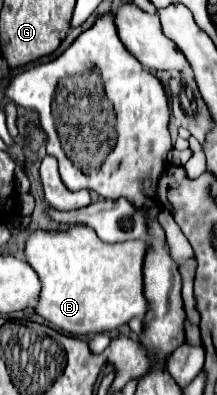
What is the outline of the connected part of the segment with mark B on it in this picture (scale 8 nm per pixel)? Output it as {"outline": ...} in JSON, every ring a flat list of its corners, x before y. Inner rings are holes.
{"outline":[[76,224,68,230,34,230,30,232,24,246,24,260,34,268,40,278,42,290,34,306,36,314,54,324,58,330,74,336,92,336,98,332,114,330,122,324,128,324,132,318,142,318,148,310,148,302,142,292,142,264,148,244,144,240,132,240,122,244,102,242,96,232,88,226]]}

